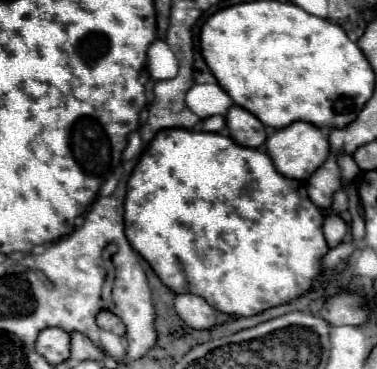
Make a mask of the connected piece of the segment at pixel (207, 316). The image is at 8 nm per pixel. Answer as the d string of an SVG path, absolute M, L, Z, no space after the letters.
M176 295L178 315L192 329L214 329L216 327L216 311L198 295Z

